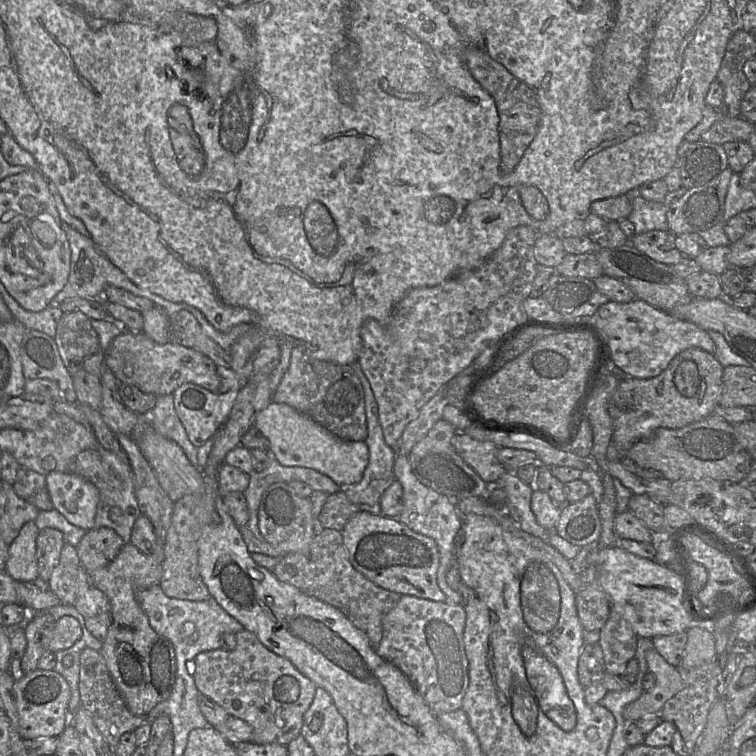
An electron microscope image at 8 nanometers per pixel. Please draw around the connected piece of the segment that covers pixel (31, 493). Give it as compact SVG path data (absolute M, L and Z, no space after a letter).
M20 467L13 489L21 499L34 505L39 511L54 509L47 490L46 476L42 474Z

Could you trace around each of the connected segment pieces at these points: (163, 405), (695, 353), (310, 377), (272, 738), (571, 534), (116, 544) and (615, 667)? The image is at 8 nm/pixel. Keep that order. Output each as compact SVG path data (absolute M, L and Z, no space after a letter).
M172 394L157 397L156 404L146 417L148 424L163 437L174 441L194 467L198 467L197 448L188 439L174 408Z
M690 348L679 353L669 366L654 378L624 377L608 402L608 412L613 423L612 442L619 451L620 461L635 443L651 437L657 428L679 429L711 415L723 393L723 369L713 354L699 348Z
M294 347L289 368L271 401L293 407L341 440L365 441L367 437L364 390L350 365L314 359L302 347Z
M243 629L235 638L236 646L231 651L219 648L194 658L189 667L196 688L229 715L249 724L253 729L251 742L287 746L301 734L303 717L317 686L288 659L267 649L252 632Z
M589 494L575 503L561 506L554 532L579 547L595 545L601 534L598 502L592 494Z
M110 528L88 530L76 545L82 568L89 574L108 565L124 545L123 539Z
M610 605L610 613L604 627L600 630L598 644L603 652L605 672L620 676L627 663L635 657L638 637L632 630L630 624Z

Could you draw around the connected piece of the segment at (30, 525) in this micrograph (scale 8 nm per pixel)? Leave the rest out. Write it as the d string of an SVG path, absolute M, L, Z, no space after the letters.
M34 521L25 523L8 548L5 571L18 582L38 579L36 539L39 529Z

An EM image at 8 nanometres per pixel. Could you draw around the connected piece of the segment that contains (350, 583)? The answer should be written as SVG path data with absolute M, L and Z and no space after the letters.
M324 529L316 535L307 552L283 555L271 571L281 582L330 604L342 611L354 626L368 637L372 647L382 639L382 620L399 602L402 595L377 586L357 571L349 561L341 531Z

